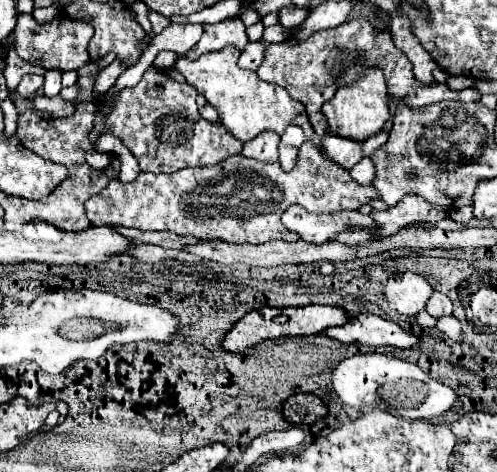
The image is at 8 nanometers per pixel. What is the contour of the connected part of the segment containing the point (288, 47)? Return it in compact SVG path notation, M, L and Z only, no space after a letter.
M361 17L353 19L349 23L343 23L335 29L317 31L303 43L291 43L287 39L283 43L267 47L265 61L257 69L257 75L267 83L285 87L295 101L305 105L305 111L307 111L309 121L315 127L317 135L325 135L329 131L329 127L323 119L321 105L325 101L329 101L341 85L357 81L361 77L361 73L365 73L365 69L371 65L379 65L385 71L387 79L395 73L395 99L407 99L409 105L413 105L413 107L431 105L431 103L437 103L443 99L455 99L455 101L465 101L465 103L481 99L481 93L477 87L469 87L463 91L451 91L449 87L439 85L439 83L435 83L431 87L421 85L413 77L413 71L411 71L413 65L409 63L405 53L397 51L397 47L393 45L389 31L379 31L367 19L361 19Z

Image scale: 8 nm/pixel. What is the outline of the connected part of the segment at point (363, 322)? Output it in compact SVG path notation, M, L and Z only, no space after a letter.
M359 313L351 315L345 325L337 327L327 327L323 335L337 339L341 343L359 343L367 347L399 347L399 349L409 349L419 343L419 339L405 329L401 329L397 323L381 319L371 313Z

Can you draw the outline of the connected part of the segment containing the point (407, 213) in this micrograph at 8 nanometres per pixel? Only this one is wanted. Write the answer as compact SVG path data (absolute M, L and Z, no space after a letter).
M405 195L395 207L391 207L387 211L373 211L371 217L377 219L377 223L381 225L379 235L389 237L411 223L435 225L447 217L447 211L443 207L437 207L437 205L421 199L419 195Z

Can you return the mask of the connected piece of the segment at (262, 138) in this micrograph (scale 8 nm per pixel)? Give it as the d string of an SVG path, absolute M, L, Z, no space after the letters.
M263 131L253 141L245 143L243 155L257 159L257 161L263 161L263 163L273 163L279 159L277 145L279 145L279 135L273 131Z

